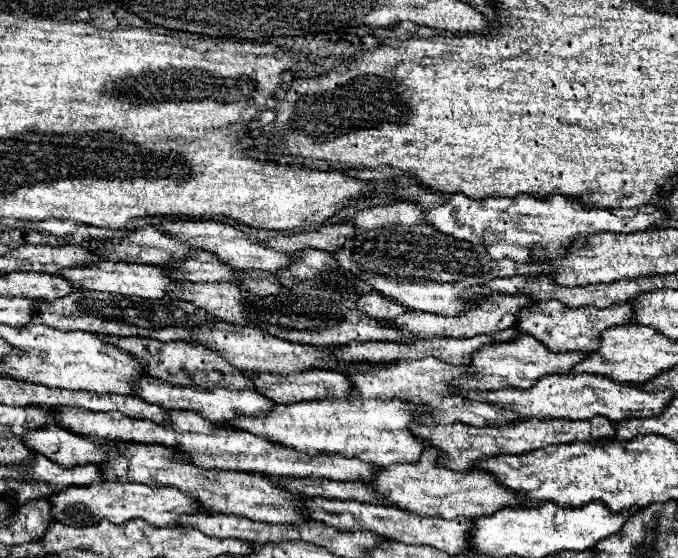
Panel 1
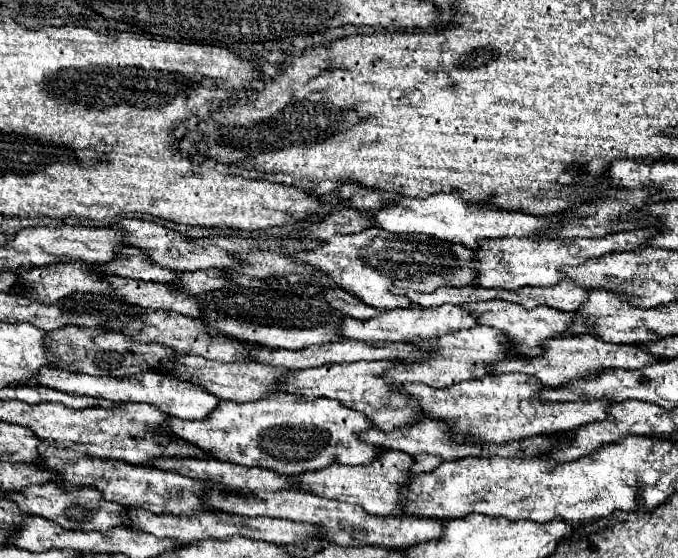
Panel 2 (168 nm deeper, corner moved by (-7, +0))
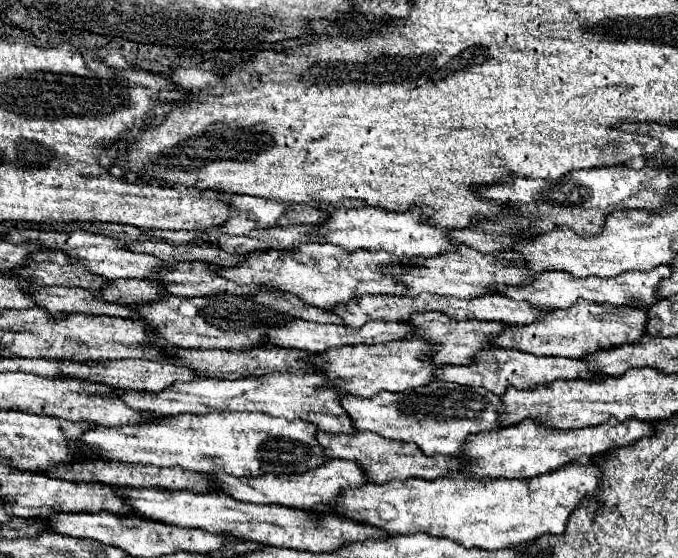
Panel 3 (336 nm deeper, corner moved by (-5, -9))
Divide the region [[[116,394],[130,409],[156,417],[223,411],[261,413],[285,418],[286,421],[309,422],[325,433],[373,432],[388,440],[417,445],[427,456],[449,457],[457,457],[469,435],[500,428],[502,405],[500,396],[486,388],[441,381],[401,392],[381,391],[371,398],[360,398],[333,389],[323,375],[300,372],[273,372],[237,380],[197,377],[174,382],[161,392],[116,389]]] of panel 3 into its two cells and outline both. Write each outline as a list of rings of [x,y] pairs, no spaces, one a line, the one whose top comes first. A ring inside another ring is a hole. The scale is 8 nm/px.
[[[273,372],[259,377],[219,380],[214,378],[190,379],[174,382],[161,392],[116,389],[116,394],[130,409],[138,413],[160,416],[178,414],[210,414],[211,412],[238,411],[268,414],[286,421],[305,421],[317,426],[318,430],[331,434],[355,434],[351,418],[342,410],[338,401],[340,391],[327,383],[327,378],[317,373],[302,374]]]
[[[432,381],[401,392],[381,391],[371,398],[341,392],[338,401],[356,431],[373,432],[388,440],[412,443],[427,456],[457,457],[469,435],[500,428],[500,396],[486,388],[450,382]]]

